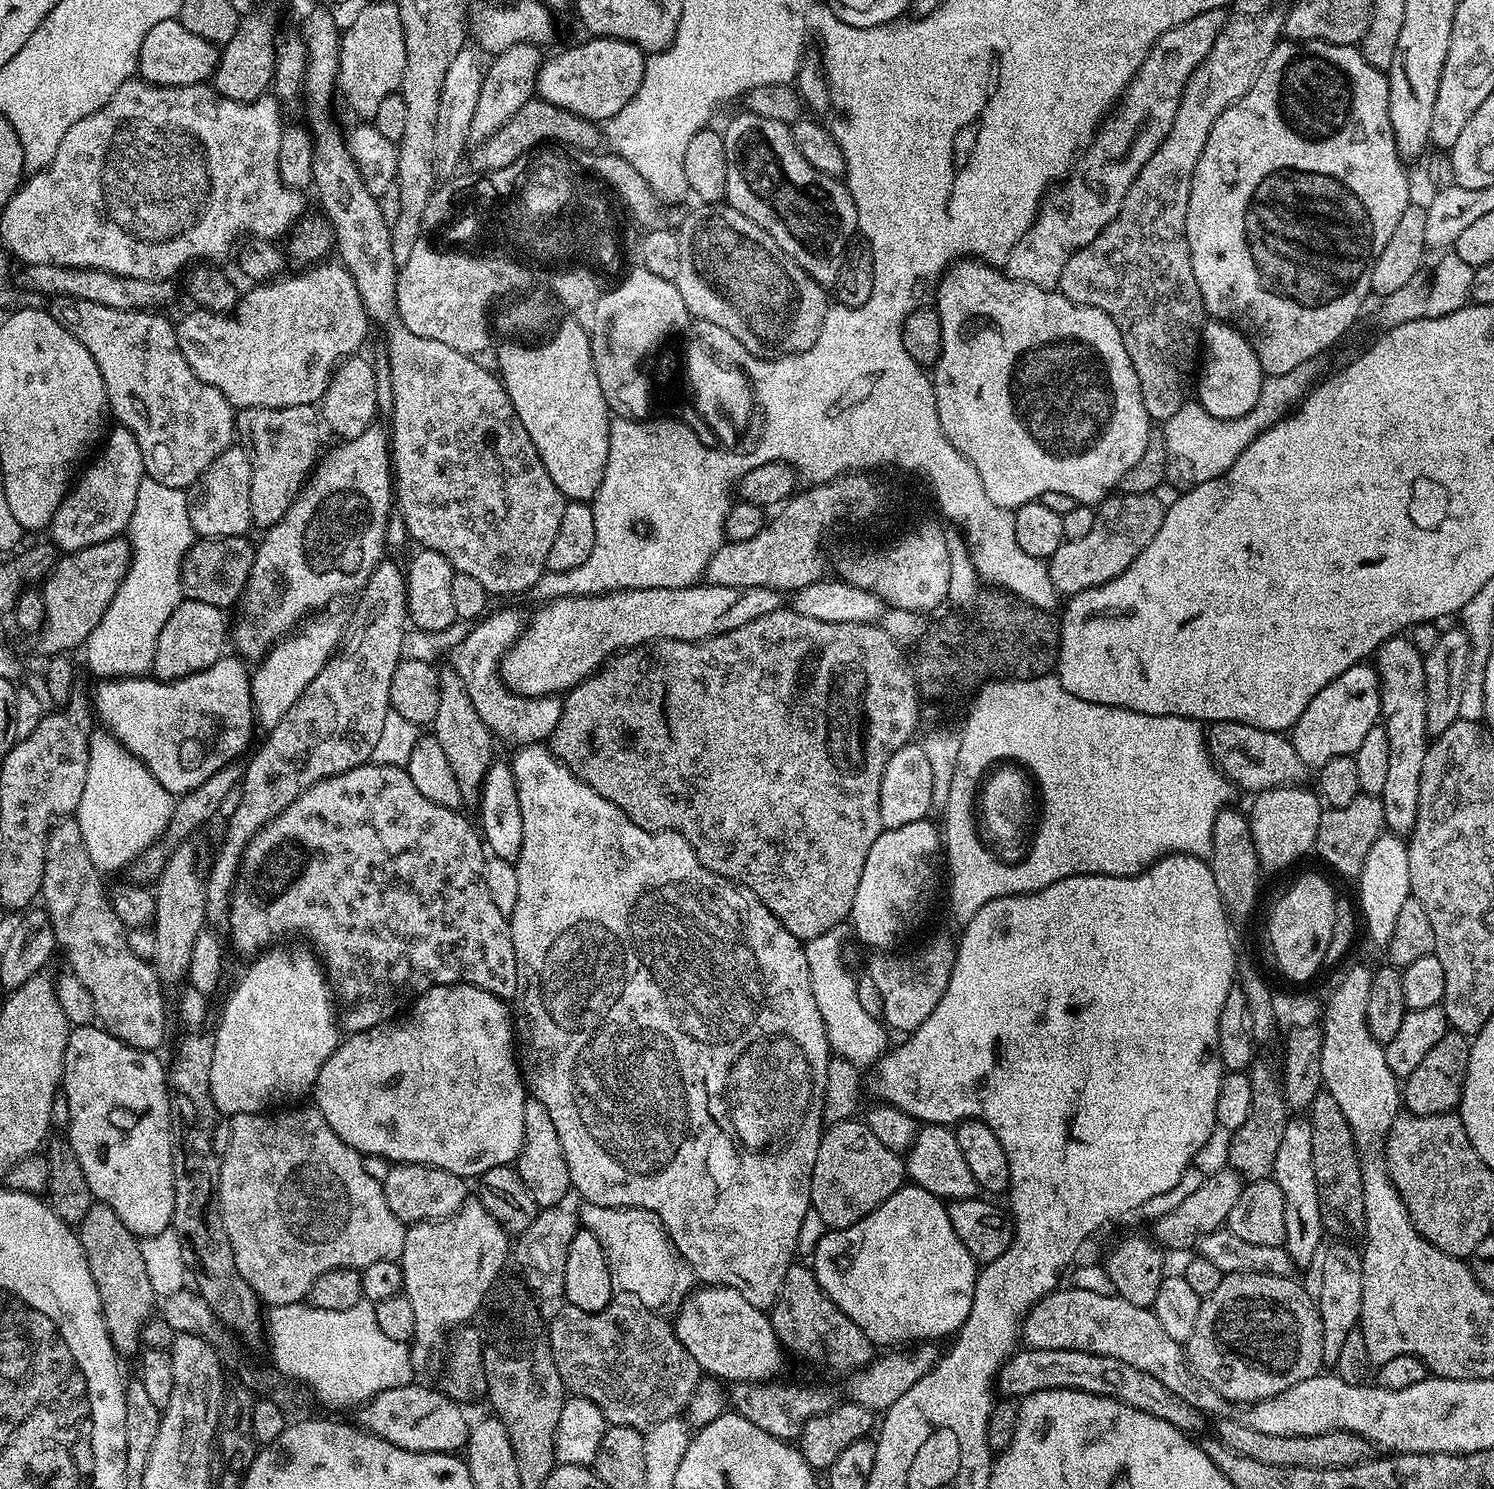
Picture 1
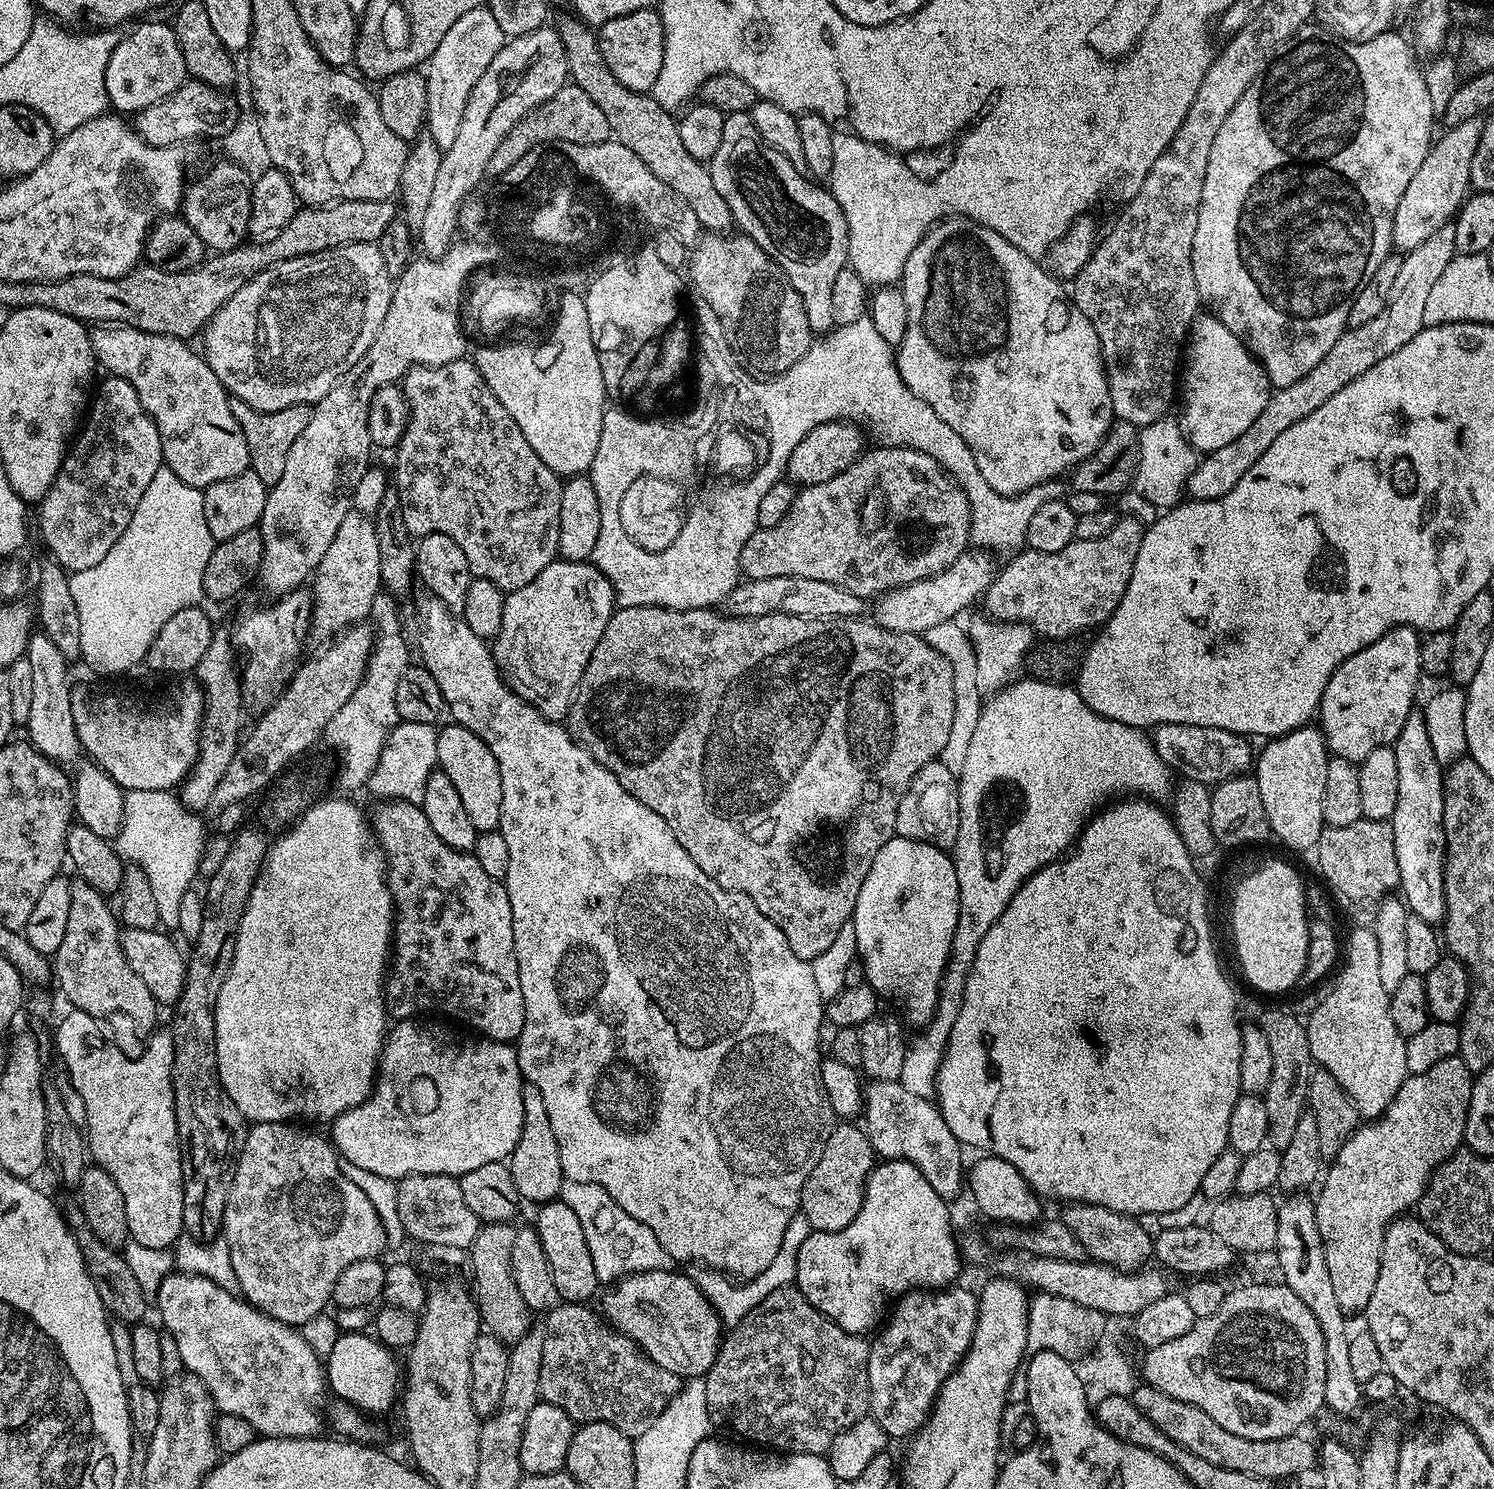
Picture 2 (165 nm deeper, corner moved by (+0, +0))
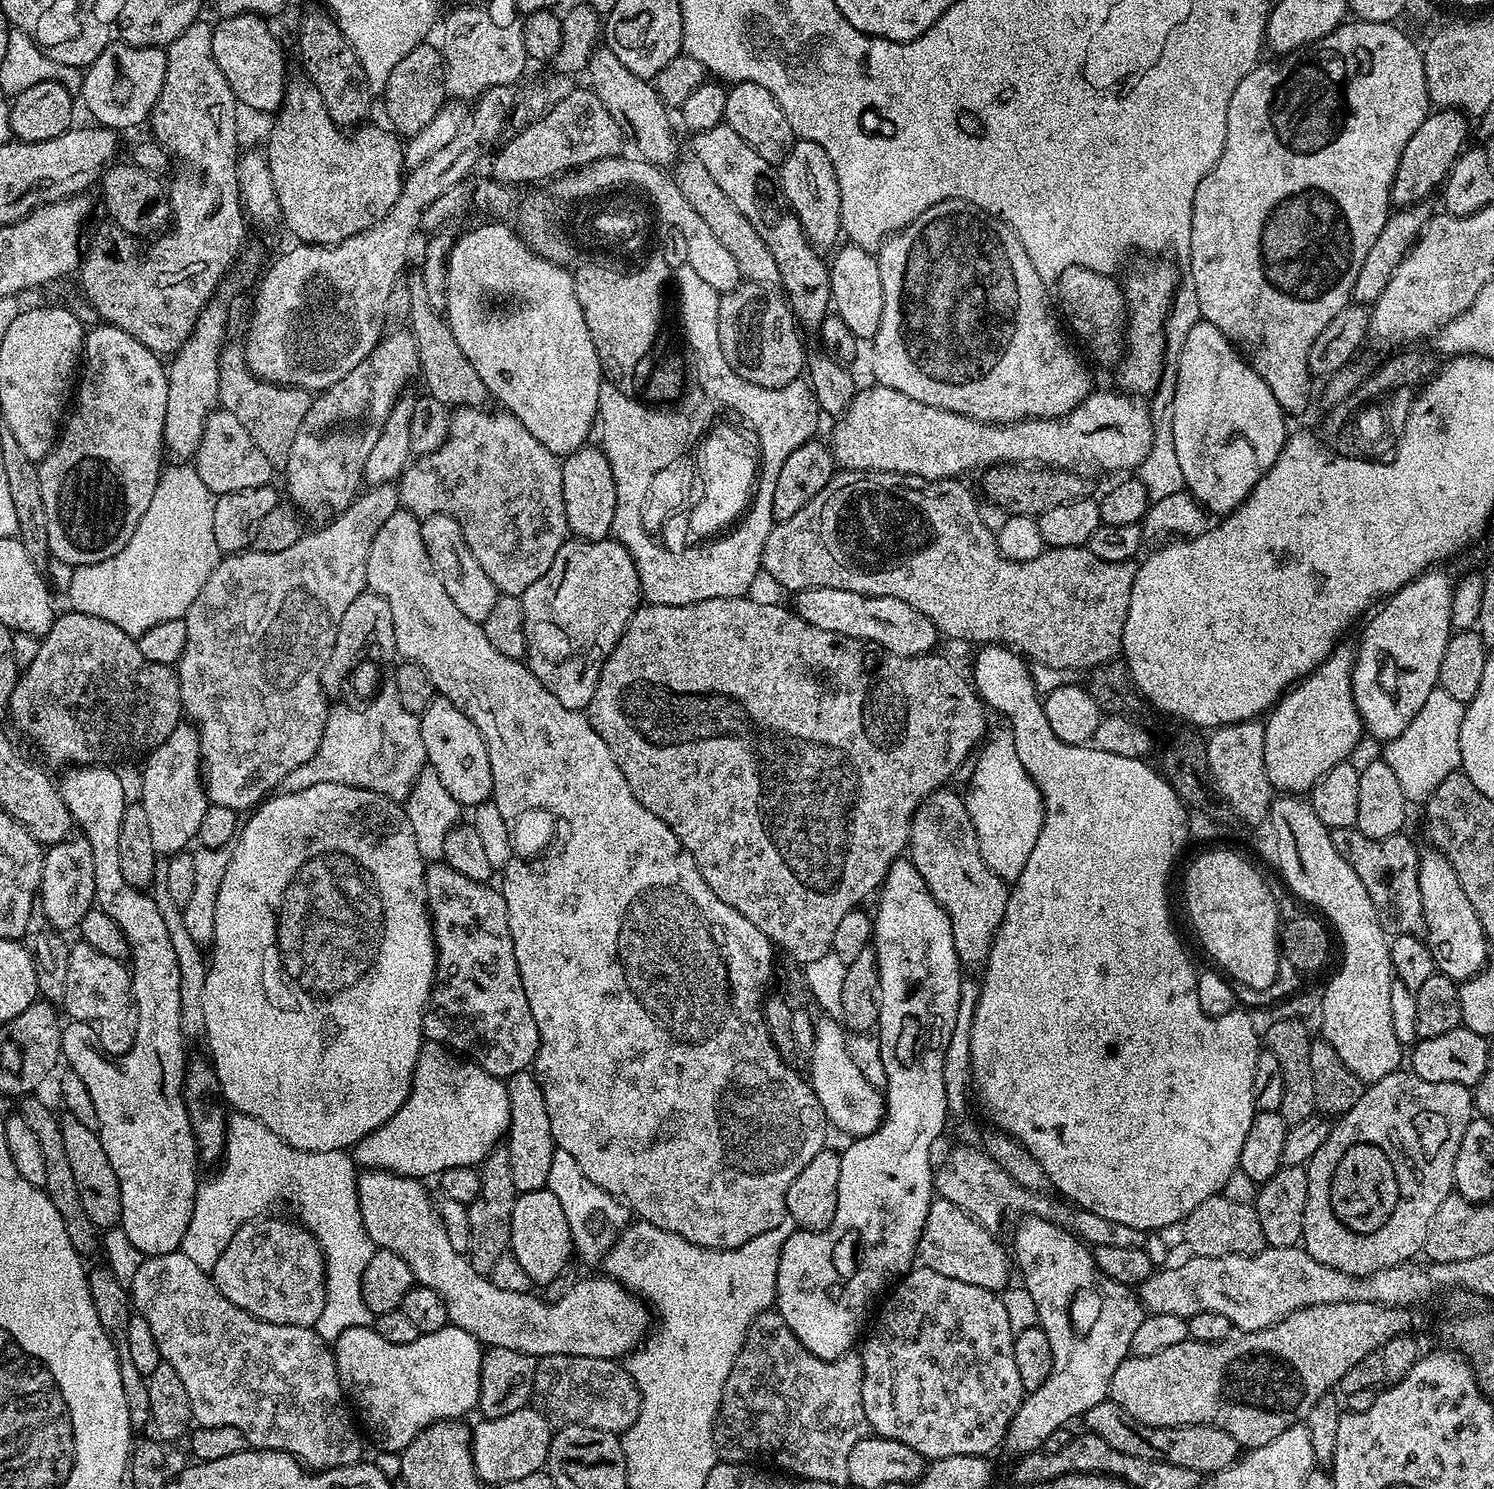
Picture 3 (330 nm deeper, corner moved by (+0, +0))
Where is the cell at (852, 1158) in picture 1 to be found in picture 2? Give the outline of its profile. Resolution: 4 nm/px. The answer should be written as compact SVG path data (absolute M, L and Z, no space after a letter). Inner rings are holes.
M837 1123L823 1146L822 1155L815 1162L810 1177L803 1183L800 1209L815 1232L836 1233L854 1220L864 1201L865 1184L875 1168L875 1148L859 1125Z

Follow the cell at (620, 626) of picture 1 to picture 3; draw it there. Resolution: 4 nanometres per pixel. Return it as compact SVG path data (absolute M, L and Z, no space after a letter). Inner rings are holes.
M807 588L795 593L794 611L810 626L818 626L818 630L830 630L839 636L849 636L885 652L893 652L899 656L923 656L931 653L938 641L935 626L914 606L906 606L906 602L898 602L898 598L889 596L867 596L854 594L850 590L834 590L833 588Z

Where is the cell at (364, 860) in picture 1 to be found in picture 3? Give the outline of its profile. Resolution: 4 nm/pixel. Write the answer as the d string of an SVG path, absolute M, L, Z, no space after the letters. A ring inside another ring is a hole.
M432 862L427 865L424 873L424 893L428 899L428 915L432 921L432 939L436 942L436 979L432 981L430 1011L424 1017L425 1037L429 1041L447 1046L453 1053L467 1058L482 1070L501 1078L531 1069L540 1045L538 1026L534 1022L534 1014L530 1014L530 1002L526 1002L526 990L522 990L522 978L518 974L518 962L514 958L514 942L510 938L510 922L503 896L491 883L466 878L466 874L458 874L458 870L454 870L449 864L443 862Z

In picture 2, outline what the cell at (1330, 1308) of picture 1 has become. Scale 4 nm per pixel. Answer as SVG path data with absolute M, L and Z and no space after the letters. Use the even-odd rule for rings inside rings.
M1454 1055L1450 1058L1442 1058L1442 1062L1430 1066L1430 1070L1426 1070L1422 1074L1409 1074L1402 1082L1402 1086L1398 1090L1398 1094L1394 1094L1394 1102L1390 1102L1390 1106L1386 1106L1386 1110L1381 1116L1377 1116L1374 1120L1361 1123L1356 1131L1351 1132L1344 1139L1342 1150L1338 1150L1338 1154L1331 1157L1329 1166L1323 1173L1322 1179L1319 1181L1318 1189L1320 1193L1314 1196L1316 1206L1316 1217L1318 1218L1318 1234L1322 1234L1322 1250L1324 1251L1324 1261L1326 1262L1326 1270L1330 1270L1330 1279L1334 1285L1334 1294L1338 1301L1338 1306L1342 1306L1342 1310L1346 1314L1363 1313L1364 1307L1370 1302L1370 1294L1374 1294L1374 1282L1378 1282L1378 1270L1380 1269L1380 1259L1382 1258L1382 1242L1384 1241L1384 1231L1392 1225L1392 1221L1411 1213L1413 1209L1419 1205L1422 1194L1428 1188L1428 1181L1431 1180L1433 1172L1437 1168L1447 1165L1448 1159L1456 1152L1456 1147L1464 1144L1464 1131L1466 1130L1466 1118L1470 1110L1470 1094L1472 1093L1472 1081L1474 1079L1473 1069L1466 1066L1466 1062L1460 1055Z

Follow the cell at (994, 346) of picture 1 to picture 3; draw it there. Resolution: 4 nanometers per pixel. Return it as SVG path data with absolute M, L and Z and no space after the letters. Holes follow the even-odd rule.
M947 200L930 206L930 210L914 218L914 222L910 222L907 228L889 235L880 245L878 270L882 274L882 326L878 326L878 334L870 342L875 383L890 386L890 390L902 390L902 394L926 406L934 406L975 420L985 420L987 424L1010 424L1029 418L1066 416L1087 398L1089 392L1093 391L1094 384L1088 377L1088 368L1080 361L1079 354L1068 345L1068 340L1064 337L1065 329L1050 303L1049 289L1048 292L1044 289L1047 288L1046 281L1038 278L1038 270L1034 270L1030 254L1026 254L1022 242L1008 225L987 216L981 208L976 208L964 200Z

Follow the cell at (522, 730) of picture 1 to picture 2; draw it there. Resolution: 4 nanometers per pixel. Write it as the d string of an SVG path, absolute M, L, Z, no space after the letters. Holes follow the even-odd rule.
M553 560L534 582L504 597L502 626L491 645L500 677L514 694L534 706L548 720L563 721L582 674L617 607L607 578L583 560Z

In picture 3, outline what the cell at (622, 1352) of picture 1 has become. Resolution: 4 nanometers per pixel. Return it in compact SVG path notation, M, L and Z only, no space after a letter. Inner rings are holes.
M554 1354L536 1360L535 1407L557 1425L577 1424L623 1434L640 1413L640 1391L623 1363L602 1358Z

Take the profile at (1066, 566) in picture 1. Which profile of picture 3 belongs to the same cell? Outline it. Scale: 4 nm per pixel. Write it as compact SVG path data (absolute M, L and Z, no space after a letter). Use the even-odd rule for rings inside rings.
M851 470L837 471L794 514L794 518L773 523L770 530L770 538L766 538L766 546L762 550L762 562L760 567L763 575L769 576L776 584L789 588L792 594L806 590L807 588L833 588L834 590L850 590L854 594L866 594L867 596L889 596L898 598L898 602L906 602L906 606L914 606L935 626L941 637L949 636L952 640L965 640L968 644L983 646L986 644L1003 644L1011 646L1021 656L1037 664L1045 664L1051 668L1084 668L1091 670L1108 660L1115 660L1121 655L1124 647L1124 627L1126 626L1126 614L1130 610L1130 594L1134 586L1137 565L1132 560L1118 561L1117 563L1103 561L1092 553L1087 546L1083 548L1048 548L1038 558L1030 558L1030 562L1014 562L1008 560L1000 553L1000 547L996 544L993 529L988 528L980 517L980 504L972 497L970 489L964 485L960 478L950 480L927 480L921 476L911 476L908 472L854 472Z

